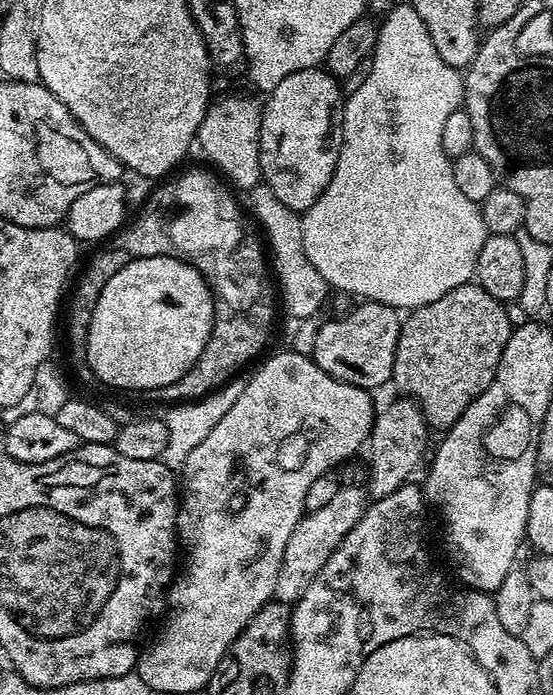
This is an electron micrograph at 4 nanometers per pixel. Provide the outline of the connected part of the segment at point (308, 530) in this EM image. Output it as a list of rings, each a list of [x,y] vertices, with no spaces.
[[[363,487],[342,488],[334,499],[327,505],[321,506],[313,512],[305,512],[304,517],[294,526],[294,534],[290,534],[290,542],[286,542],[286,550],[282,554],[282,566],[278,570],[278,582],[276,583],[275,599],[283,604],[293,605],[296,599],[304,593],[306,586],[326,566],[330,554],[350,534],[350,530],[362,518],[365,508],[370,503],[370,497]]]

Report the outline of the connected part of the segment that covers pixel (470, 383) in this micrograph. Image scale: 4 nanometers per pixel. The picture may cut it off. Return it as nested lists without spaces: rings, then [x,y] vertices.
[[[469,282],[442,294],[438,302],[430,302],[421,308],[411,309],[403,317],[400,325],[400,337],[394,354],[391,383],[396,384],[397,393],[407,399],[416,401],[422,414],[428,420],[429,429],[447,430],[454,422],[494,382],[498,362],[502,358],[502,350],[510,338],[514,320],[508,317],[508,312],[501,301],[494,299],[486,290],[475,282]]]

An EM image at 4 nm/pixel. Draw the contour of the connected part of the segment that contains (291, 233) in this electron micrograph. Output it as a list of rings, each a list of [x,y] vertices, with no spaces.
[[[263,182],[247,189],[246,196],[257,222],[264,227],[262,236],[266,241],[270,272],[278,289],[279,303],[284,303],[284,308],[293,316],[293,321],[313,319],[317,315],[316,311],[323,306],[324,299],[330,295],[330,289],[326,278],[322,278],[322,274],[314,270],[310,258],[306,258],[306,246],[302,246],[300,216],[294,210],[290,210],[290,206],[282,206],[282,202],[278,202],[277,196],[274,195],[274,190],[270,190]]]

